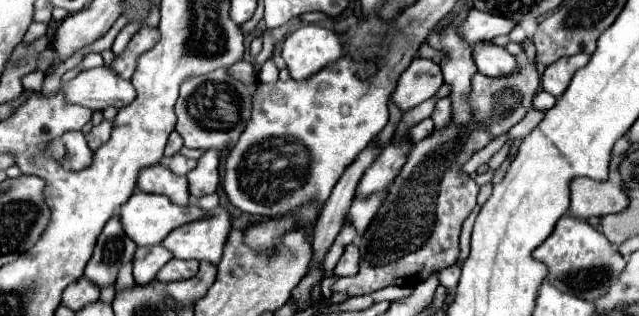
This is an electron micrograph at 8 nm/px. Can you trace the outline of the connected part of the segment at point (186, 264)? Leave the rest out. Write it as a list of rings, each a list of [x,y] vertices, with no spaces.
[[[169,260],[159,272],[157,280],[159,282],[177,282],[177,280],[189,280],[193,274],[197,274],[199,262],[195,260]]]

